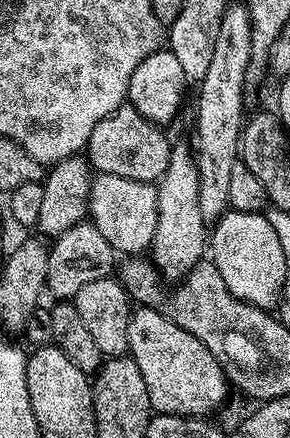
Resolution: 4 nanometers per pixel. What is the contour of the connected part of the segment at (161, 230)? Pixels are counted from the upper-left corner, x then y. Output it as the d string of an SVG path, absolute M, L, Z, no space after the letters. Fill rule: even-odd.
M174 147L169 165L157 184L157 225L151 249L151 264L162 277L180 281L207 252L207 222L199 210L199 176L194 155L185 148Z

